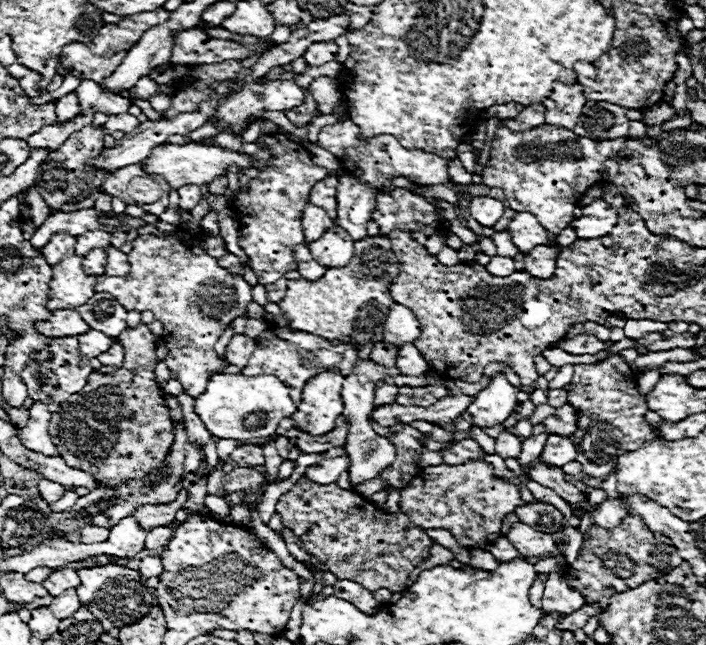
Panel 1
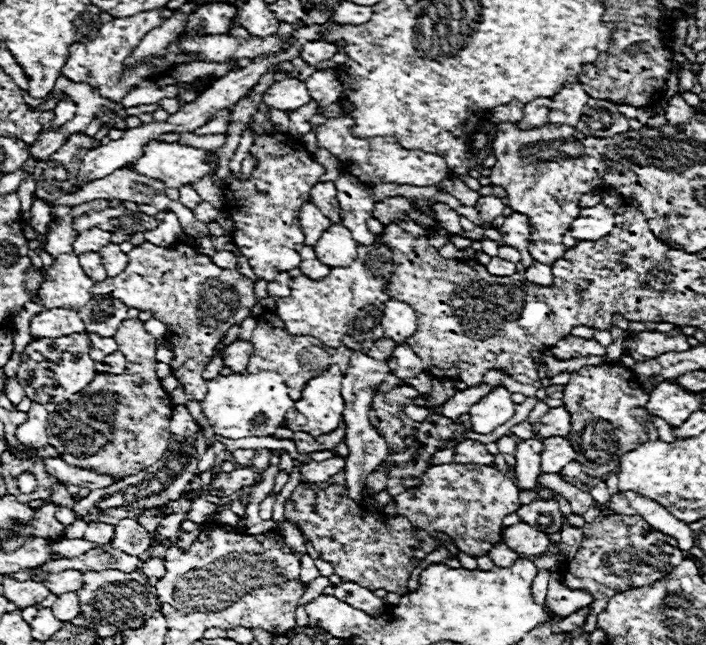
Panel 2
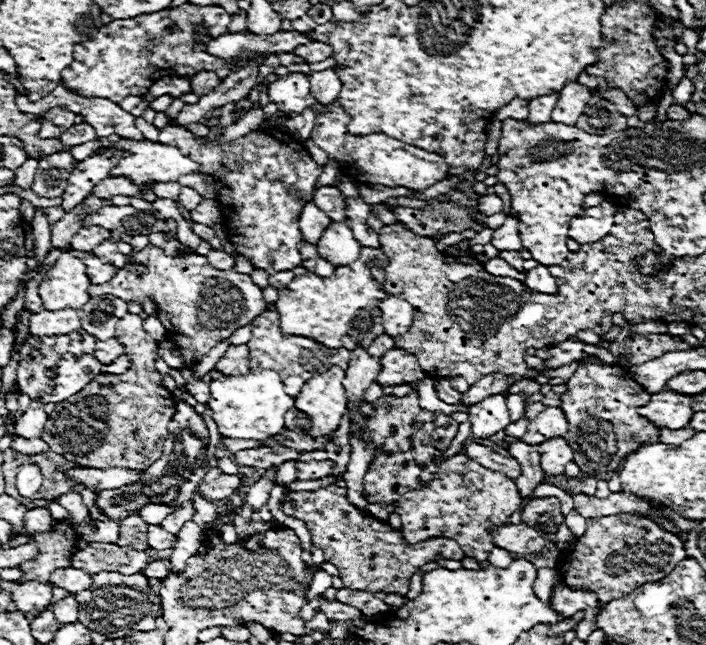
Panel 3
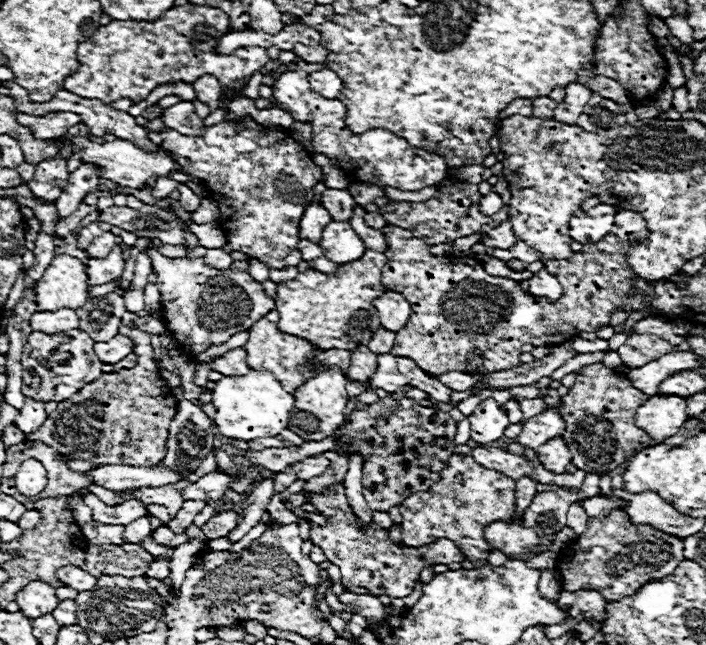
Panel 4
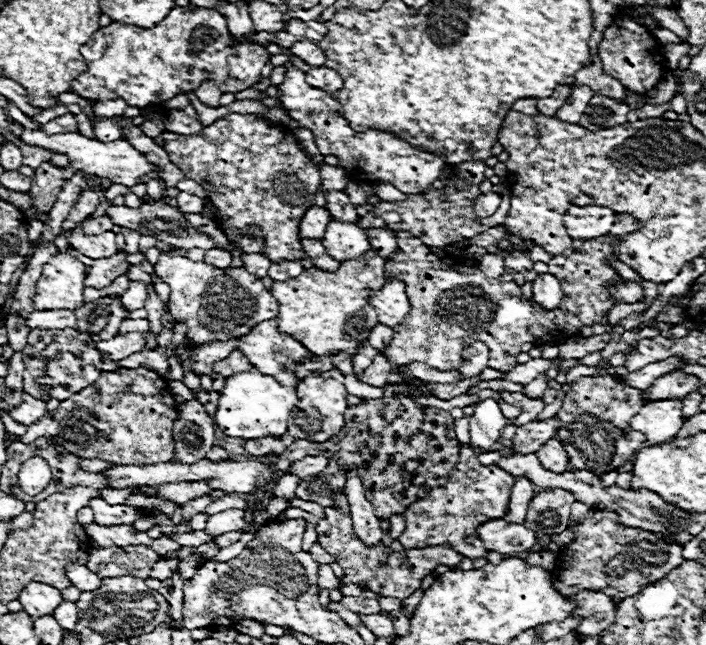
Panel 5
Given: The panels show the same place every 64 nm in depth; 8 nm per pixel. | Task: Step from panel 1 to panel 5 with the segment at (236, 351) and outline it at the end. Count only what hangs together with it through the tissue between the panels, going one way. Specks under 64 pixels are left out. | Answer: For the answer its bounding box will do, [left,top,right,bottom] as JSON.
[214,350,252,378]

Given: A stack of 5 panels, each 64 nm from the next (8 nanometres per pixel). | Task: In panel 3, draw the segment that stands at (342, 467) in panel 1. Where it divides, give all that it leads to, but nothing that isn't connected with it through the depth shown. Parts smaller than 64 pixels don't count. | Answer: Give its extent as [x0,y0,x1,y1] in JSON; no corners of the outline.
[296,460,336,480]

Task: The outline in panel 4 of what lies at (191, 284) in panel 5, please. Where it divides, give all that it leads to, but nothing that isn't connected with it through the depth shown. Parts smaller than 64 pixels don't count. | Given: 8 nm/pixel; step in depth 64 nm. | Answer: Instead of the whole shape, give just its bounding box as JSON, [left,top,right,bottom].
[146,246,276,356]

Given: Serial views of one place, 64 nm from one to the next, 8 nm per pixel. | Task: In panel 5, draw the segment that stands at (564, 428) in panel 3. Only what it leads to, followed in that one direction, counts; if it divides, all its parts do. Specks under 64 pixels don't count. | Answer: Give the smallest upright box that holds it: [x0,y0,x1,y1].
[512,418,560,454]

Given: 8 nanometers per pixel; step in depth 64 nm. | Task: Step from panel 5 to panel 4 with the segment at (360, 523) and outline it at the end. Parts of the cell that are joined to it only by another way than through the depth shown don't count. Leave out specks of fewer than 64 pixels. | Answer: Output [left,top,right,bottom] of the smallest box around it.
[344,454,372,524]

